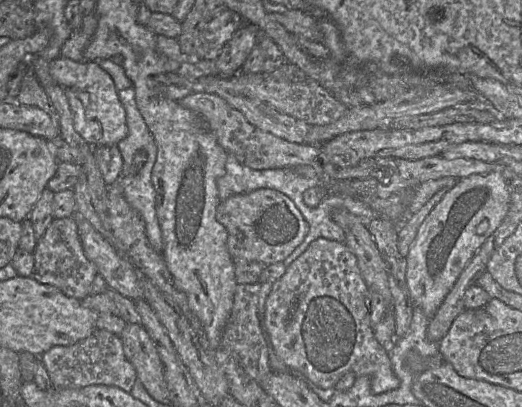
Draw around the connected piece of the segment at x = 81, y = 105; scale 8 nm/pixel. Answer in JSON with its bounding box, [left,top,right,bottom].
[50,56,128,147]

